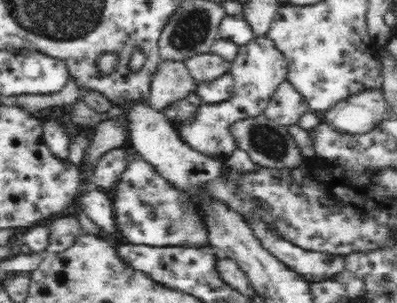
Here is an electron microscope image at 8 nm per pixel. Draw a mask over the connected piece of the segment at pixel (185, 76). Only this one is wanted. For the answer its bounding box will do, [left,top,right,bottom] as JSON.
[149,60,198,112]

